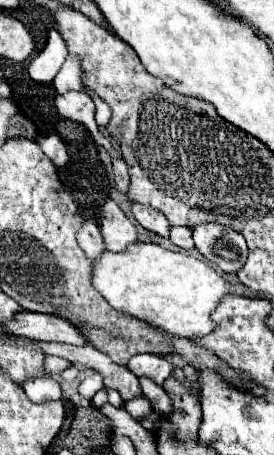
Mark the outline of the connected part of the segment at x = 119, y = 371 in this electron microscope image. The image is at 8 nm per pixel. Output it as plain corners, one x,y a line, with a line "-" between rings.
93,348
93,368
103,374
105,388
117,390
125,402
143,394
137,376
131,374
125,366
111,362
111,358
107,358
107,354
99,352
97,348

